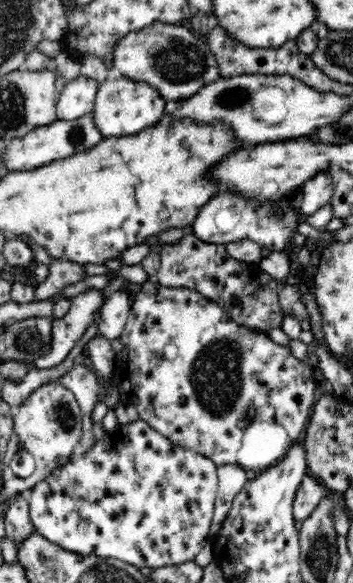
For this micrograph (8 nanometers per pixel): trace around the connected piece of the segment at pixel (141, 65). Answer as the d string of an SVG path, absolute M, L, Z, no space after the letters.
M155 22L139 31L127 32L112 47L114 75L145 83L167 102L193 95L199 87L221 79L206 40L186 24Z

